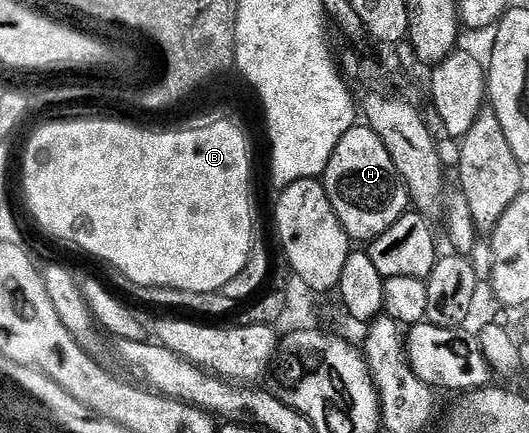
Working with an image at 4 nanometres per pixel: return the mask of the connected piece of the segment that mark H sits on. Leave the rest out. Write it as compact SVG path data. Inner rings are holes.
M356 125L347 130L337 149L333 149L321 182L327 190L327 199L352 241L381 237L393 221L409 210L409 196L403 178L393 165L393 157L389 157L389 149L385 149L381 137L373 133L370 125Z

